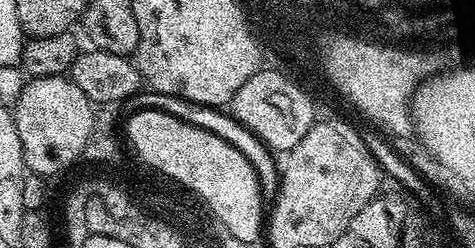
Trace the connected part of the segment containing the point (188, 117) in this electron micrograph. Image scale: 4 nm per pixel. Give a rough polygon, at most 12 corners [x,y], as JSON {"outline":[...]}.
{"outline":[[151,88],[131,94],[124,116],[166,112],[238,148],[260,177],[268,208],[280,191],[280,168],[259,138],[227,109],[203,106]]}

